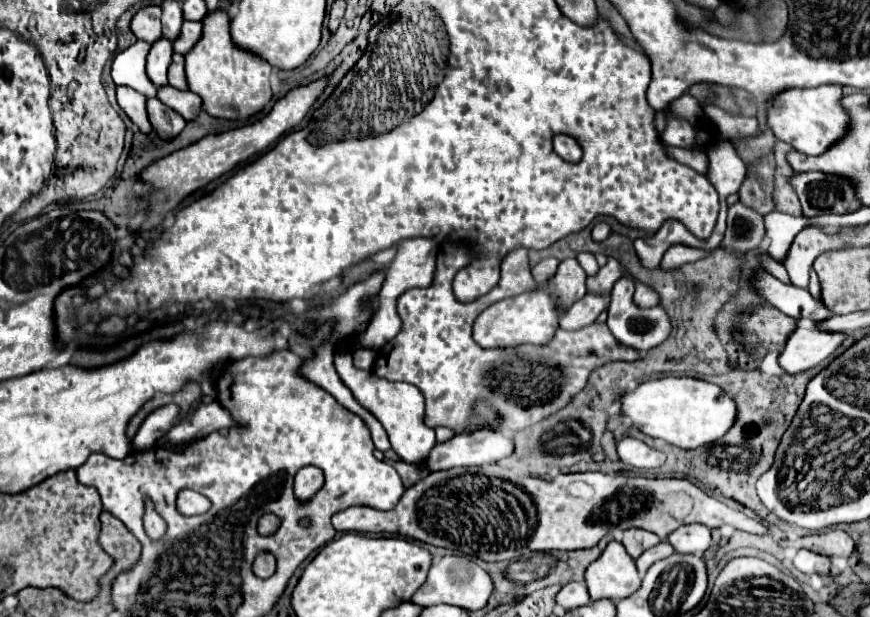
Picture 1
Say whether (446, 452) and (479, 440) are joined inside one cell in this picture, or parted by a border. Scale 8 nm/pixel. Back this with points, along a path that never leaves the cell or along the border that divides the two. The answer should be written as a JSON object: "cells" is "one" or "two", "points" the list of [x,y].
{"cells":"one","points":[[462,444]]}

